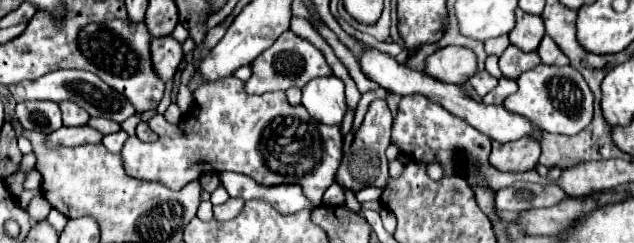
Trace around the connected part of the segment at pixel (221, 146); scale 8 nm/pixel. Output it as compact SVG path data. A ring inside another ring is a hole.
M222 78L214 84L202 84L196 88L196 94L200 96L200 104L192 110L188 116L188 130L184 128L184 122L170 124L166 118L160 118L160 124L166 124L166 136L160 136L156 142L142 142L138 136L130 136L122 148L124 168L130 176L144 178L144 180L156 180L172 190L184 188L188 182L198 180L202 174L208 172L240 172L244 176L250 176L258 184L274 186L274 184L298 184L302 186L304 196L318 206L322 202L322 196L326 188L334 182L334 174L338 170L340 158L342 158L342 132L340 126L326 126L322 122L316 122L308 116L306 108L302 104L292 106L284 92L266 92L260 96L246 94L244 82L238 78ZM288 118L296 118L296 122L288 124Z

